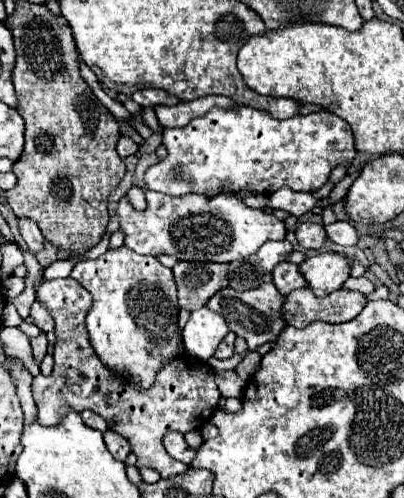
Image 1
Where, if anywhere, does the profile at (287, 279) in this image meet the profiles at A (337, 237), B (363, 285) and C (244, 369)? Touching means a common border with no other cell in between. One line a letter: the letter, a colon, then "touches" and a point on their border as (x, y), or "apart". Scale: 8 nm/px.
A: apart
B: apart
C: apart

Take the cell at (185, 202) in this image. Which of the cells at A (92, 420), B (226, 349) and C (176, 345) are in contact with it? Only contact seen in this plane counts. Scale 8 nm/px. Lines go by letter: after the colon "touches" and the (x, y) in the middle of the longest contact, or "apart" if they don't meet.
A: apart
B: apart
C: touches (139, 252)

